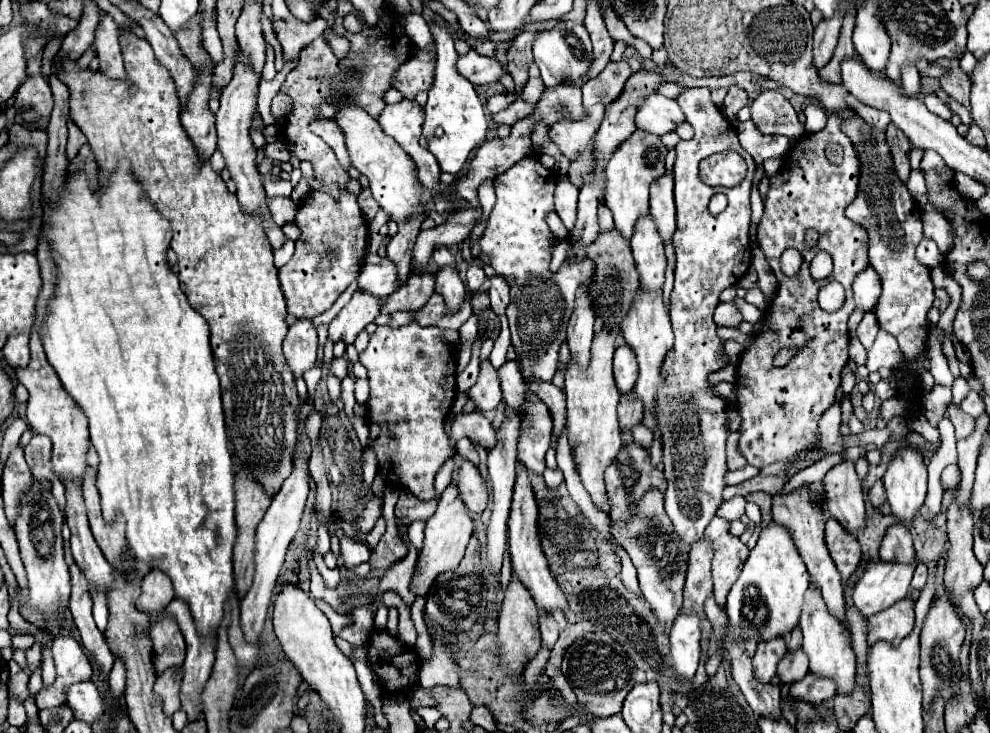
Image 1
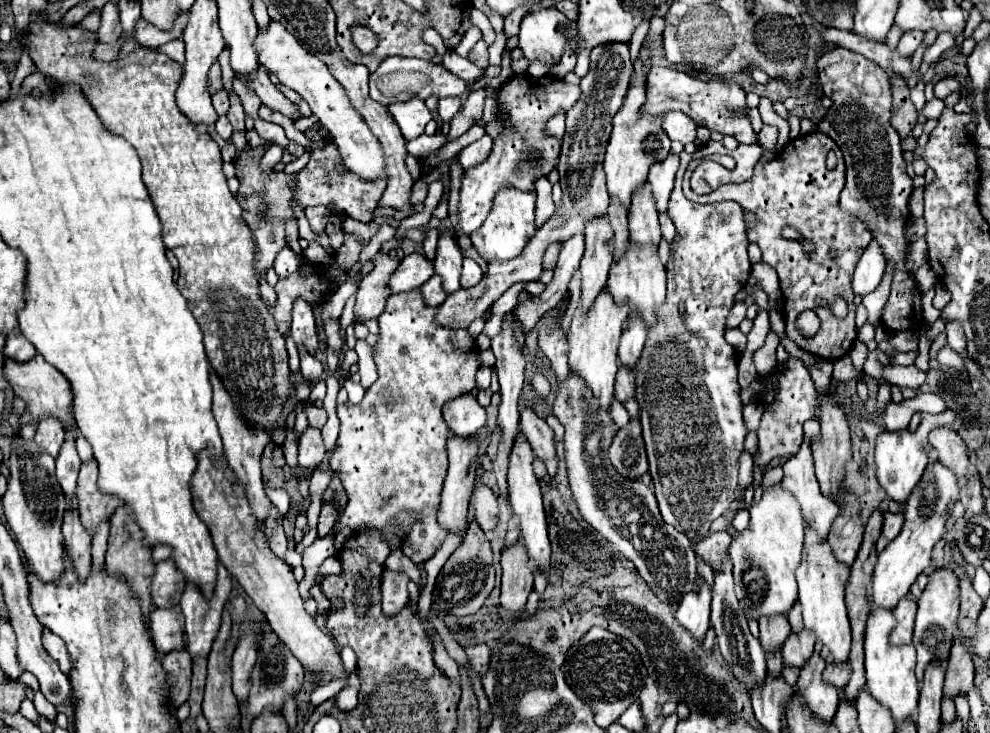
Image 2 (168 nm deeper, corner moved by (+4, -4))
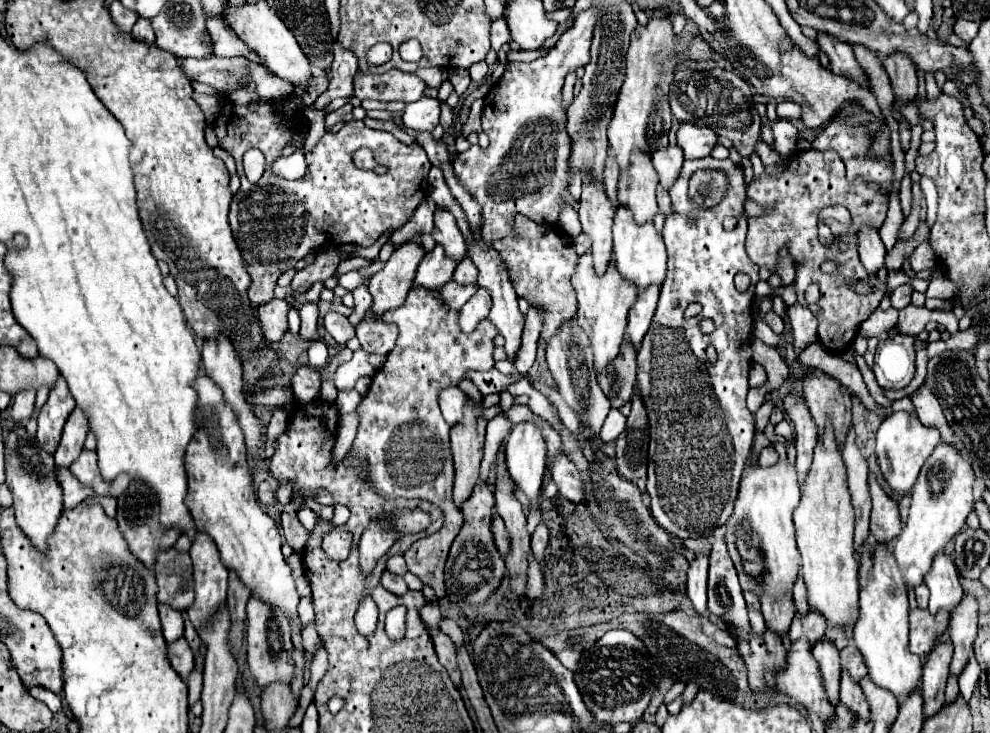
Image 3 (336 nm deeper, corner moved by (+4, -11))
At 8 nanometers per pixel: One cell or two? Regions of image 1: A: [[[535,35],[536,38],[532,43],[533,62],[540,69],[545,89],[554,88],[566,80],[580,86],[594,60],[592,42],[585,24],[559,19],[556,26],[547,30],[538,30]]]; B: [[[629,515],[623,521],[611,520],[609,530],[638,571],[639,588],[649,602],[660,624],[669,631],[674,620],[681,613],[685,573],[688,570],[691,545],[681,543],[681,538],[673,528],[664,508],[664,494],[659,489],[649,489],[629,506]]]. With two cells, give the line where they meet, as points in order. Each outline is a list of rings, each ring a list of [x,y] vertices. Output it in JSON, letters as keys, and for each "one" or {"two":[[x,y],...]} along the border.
{"A":"one","B":"one"}

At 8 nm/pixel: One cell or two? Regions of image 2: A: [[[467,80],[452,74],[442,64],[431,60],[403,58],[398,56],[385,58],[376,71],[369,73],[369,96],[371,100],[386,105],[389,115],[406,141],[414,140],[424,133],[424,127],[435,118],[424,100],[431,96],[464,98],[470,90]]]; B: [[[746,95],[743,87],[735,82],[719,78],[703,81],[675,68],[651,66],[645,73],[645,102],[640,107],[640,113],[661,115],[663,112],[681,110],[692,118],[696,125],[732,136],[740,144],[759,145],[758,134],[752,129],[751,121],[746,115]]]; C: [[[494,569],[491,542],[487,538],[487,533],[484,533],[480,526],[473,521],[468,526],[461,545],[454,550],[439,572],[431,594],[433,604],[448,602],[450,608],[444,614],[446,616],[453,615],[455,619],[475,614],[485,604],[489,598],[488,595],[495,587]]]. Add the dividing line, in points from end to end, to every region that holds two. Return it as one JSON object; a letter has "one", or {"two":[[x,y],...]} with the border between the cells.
{"A":{"two":[[423,101],[419,98],[413,98],[394,101],[386,105]]},"B":"one","C":"one"}

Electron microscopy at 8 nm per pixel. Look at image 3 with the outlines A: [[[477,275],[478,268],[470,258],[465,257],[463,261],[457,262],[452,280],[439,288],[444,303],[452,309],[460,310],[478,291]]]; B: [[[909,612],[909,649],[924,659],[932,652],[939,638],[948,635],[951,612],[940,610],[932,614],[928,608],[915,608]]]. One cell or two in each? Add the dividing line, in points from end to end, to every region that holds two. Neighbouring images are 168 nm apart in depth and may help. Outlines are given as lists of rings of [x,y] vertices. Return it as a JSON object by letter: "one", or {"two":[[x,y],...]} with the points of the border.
{"A":{"two":[[452,280],[461,284],[476,284]]},"B":"one"}

